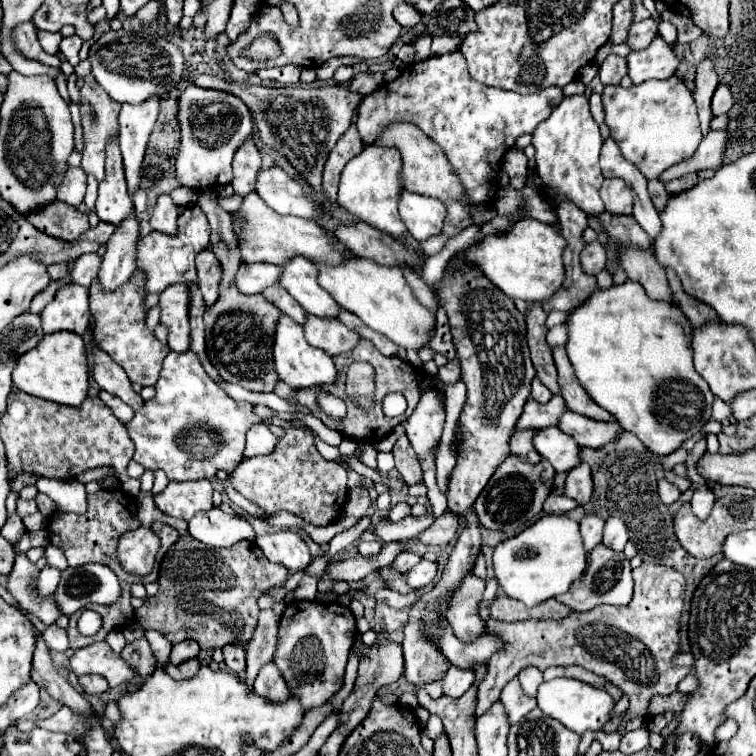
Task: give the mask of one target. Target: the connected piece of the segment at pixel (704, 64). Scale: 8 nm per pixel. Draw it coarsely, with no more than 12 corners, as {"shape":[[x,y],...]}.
{"shape":[[706,56],[696,70],[694,102],[702,132],[710,130],[710,100],[720,80]]}

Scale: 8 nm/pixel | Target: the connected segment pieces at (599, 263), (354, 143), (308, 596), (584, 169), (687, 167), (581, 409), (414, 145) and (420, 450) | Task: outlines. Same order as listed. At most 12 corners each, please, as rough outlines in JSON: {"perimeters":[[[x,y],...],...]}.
{"perimeters":[[[600,242],[582,250],[582,270],[598,274],[606,264],[606,250]],[[354,126],[336,142],[324,166],[324,192],[336,200],[350,158],[364,148]],[[302,576],[294,590],[298,600],[314,600],[318,580]],[[584,94],[532,132],[544,188],[602,214],[600,128]],[[708,132],[692,158],[662,172],[670,182],[722,166],[726,132]],[[564,346],[552,350],[560,394],[572,412],[610,422],[614,416],[586,396]],[[392,124],[378,146],[402,154],[408,192],[440,202],[466,192],[440,146],[414,124]],[[436,390],[422,394],[402,422],[428,486],[434,518],[446,512],[446,494],[436,484],[434,448],[444,428]]]}

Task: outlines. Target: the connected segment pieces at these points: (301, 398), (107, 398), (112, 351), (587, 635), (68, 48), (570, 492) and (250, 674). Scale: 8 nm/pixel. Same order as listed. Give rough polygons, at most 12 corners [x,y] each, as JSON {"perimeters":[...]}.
{"perimeters":[[[318,388],[298,390],[290,402],[304,404],[322,422],[330,418],[318,406]],[[100,392],[100,400],[114,412],[114,416],[128,424],[134,410],[120,398]],[[142,276],[94,278],[94,342],[130,382],[154,386],[168,344],[146,328]],[[634,570],[628,606],[498,622],[506,652],[478,688],[482,716],[526,666],[582,666],[648,718],[688,666],[684,576]],[[78,36],[62,38],[60,52],[76,66],[82,40]],[[586,462],[568,472],[564,494],[586,504],[592,472]],[[262,610],[246,648],[246,684],[274,658],[278,620],[274,610]]]}

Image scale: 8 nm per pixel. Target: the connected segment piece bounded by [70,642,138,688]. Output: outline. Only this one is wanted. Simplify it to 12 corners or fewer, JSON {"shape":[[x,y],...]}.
{"shape":[[106,642],[76,650],[76,676],[98,674],[110,688],[138,676]]}

